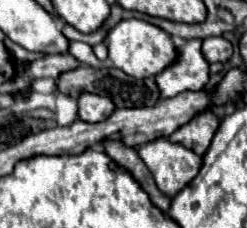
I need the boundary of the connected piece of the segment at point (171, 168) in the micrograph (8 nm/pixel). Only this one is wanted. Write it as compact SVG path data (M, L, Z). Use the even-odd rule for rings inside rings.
M166 138L140 146L140 158L148 164L156 186L168 198L176 196L200 170L202 158L182 144L172 144Z

